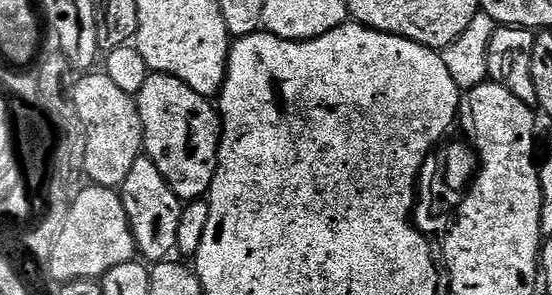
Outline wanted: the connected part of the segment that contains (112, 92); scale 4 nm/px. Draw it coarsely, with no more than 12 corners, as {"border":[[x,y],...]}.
{"border":[[103,70],[66,104],[91,183],[119,189],[142,152],[133,97]]}

